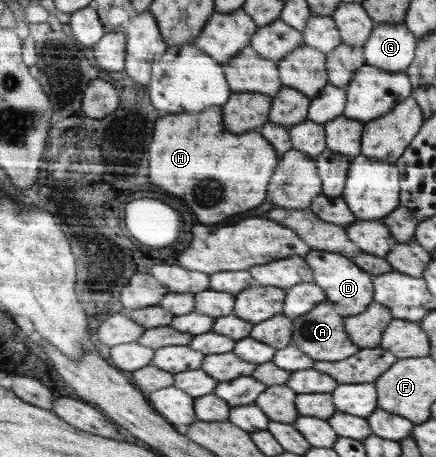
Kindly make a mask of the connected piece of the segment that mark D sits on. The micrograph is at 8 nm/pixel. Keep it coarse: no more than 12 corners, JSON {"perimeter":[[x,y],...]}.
{"perimeter":[[314,250],[316,285],[343,317],[375,301],[374,277],[351,258]]}

